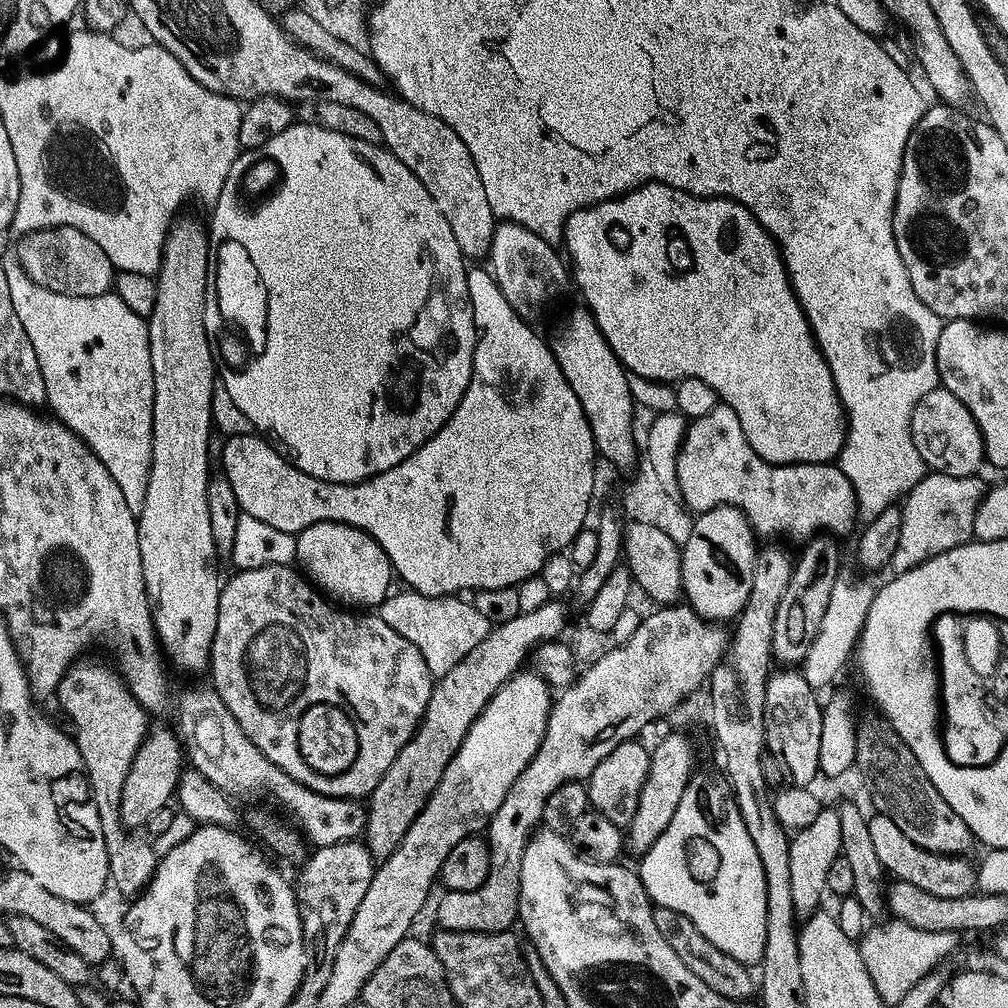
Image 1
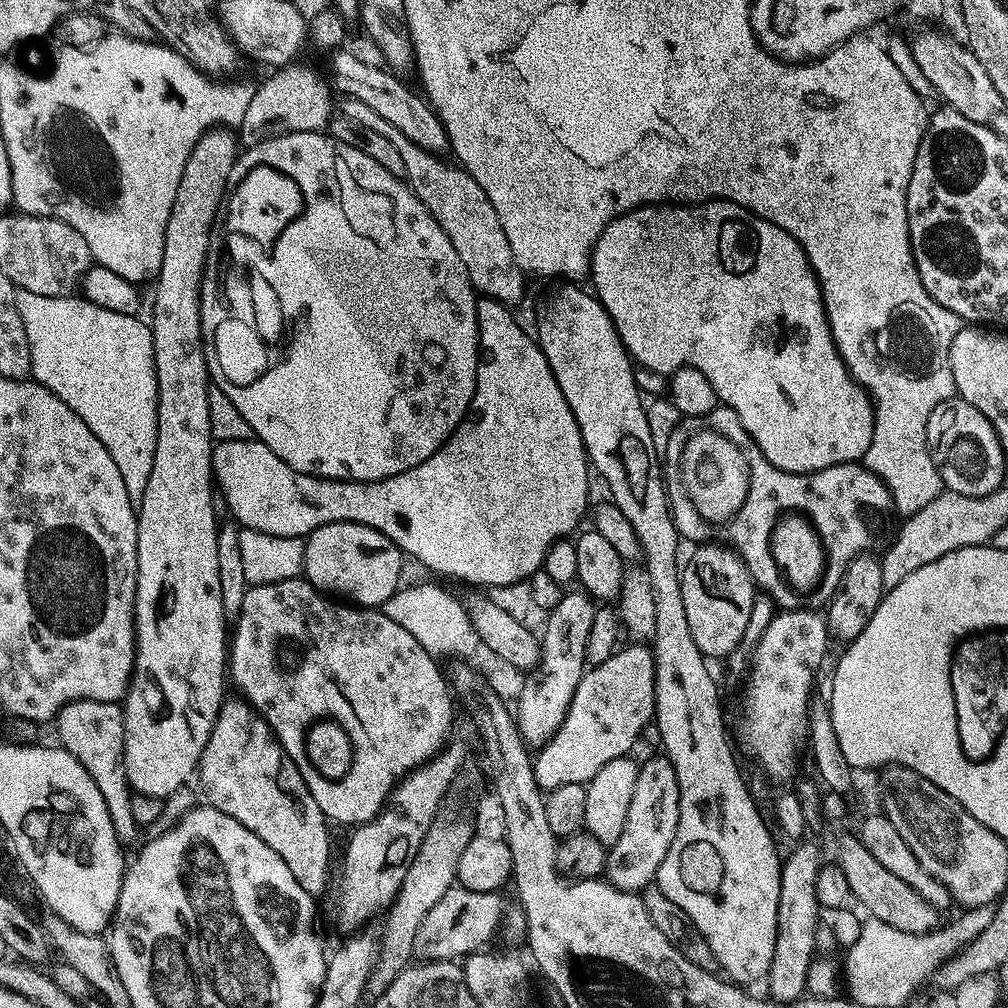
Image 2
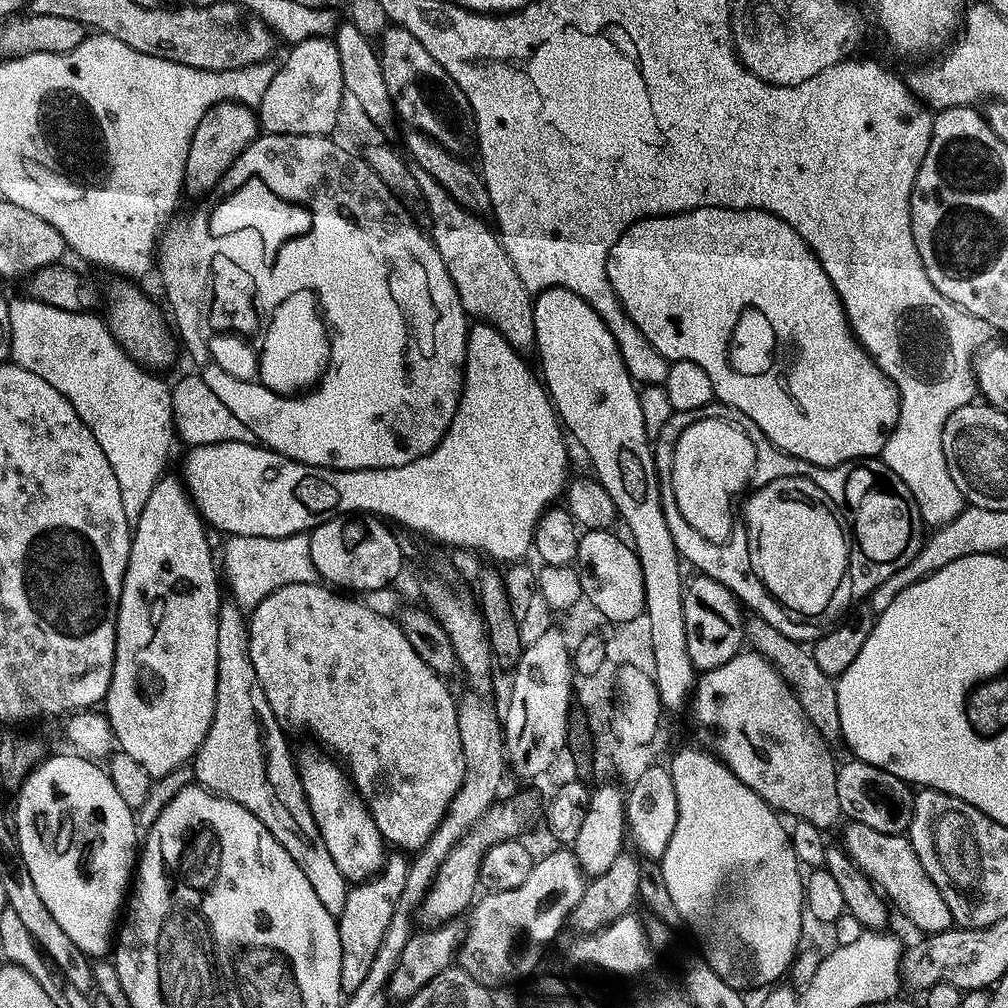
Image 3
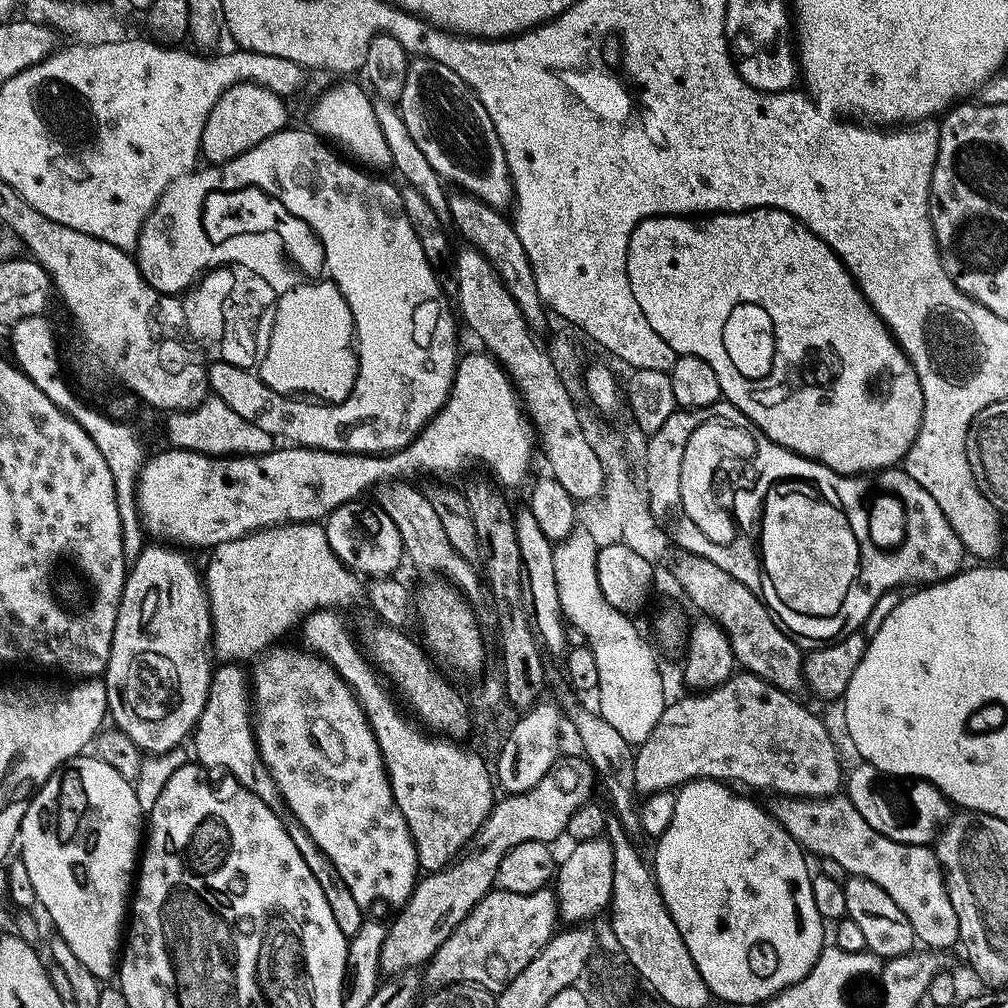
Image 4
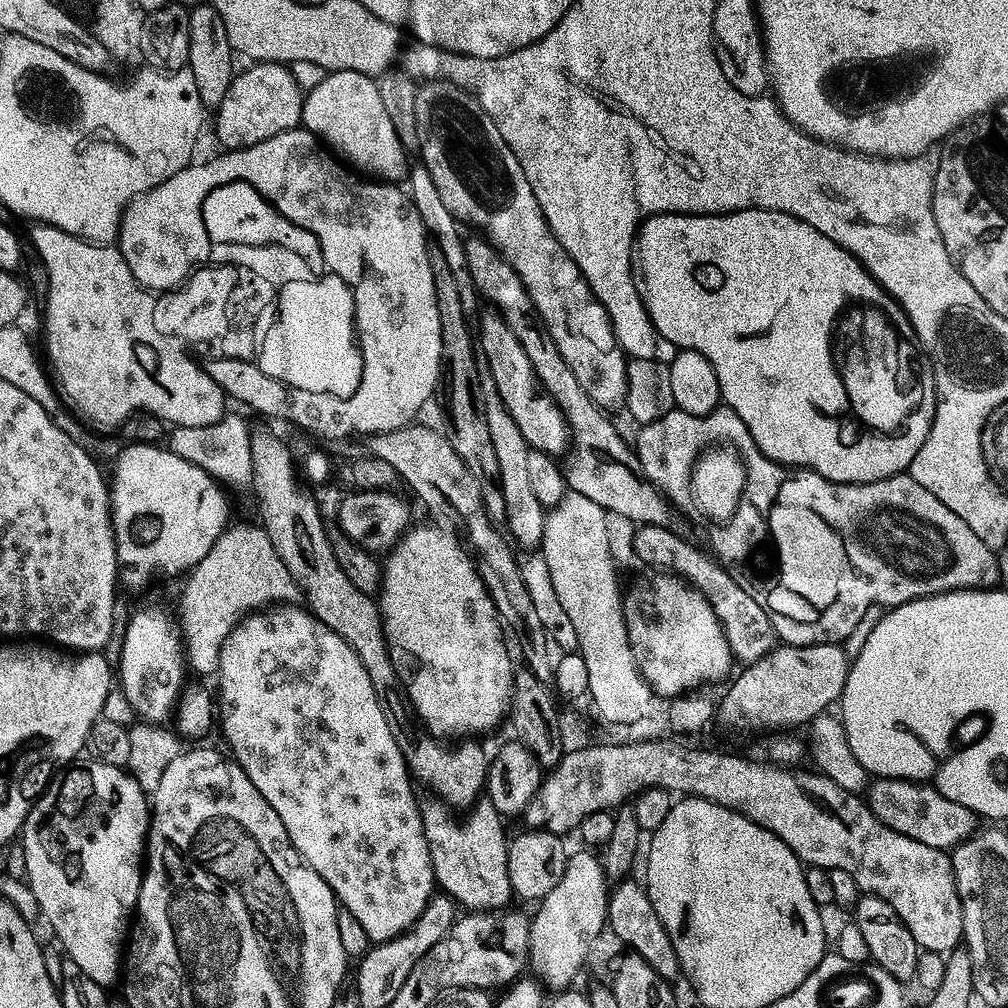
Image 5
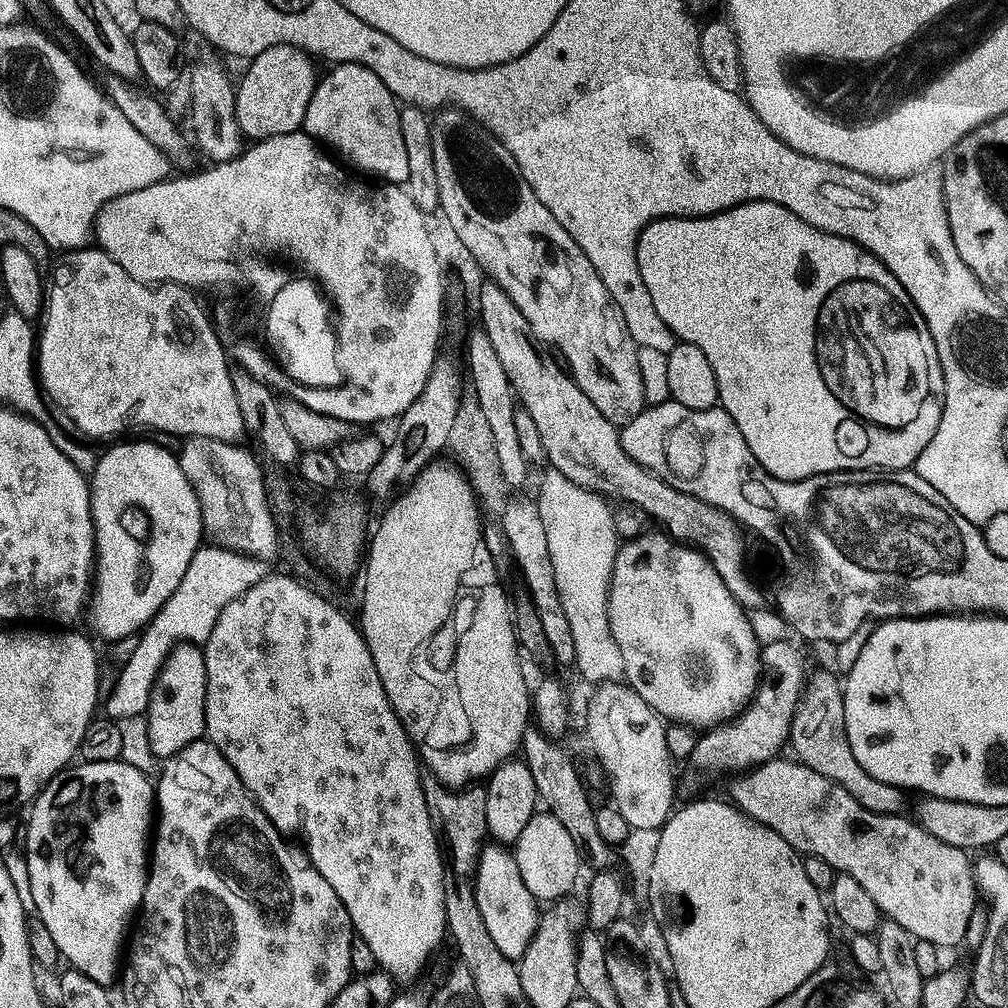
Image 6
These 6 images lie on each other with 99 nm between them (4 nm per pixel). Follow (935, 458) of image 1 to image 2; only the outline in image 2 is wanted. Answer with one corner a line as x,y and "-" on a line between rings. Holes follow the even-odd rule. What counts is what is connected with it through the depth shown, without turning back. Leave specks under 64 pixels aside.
953,398
934,406
924,435
927,455
932,455
934,471
940,475
943,487
958,494
984,496
1005,483
1006,454
1000,445
994,426
974,406

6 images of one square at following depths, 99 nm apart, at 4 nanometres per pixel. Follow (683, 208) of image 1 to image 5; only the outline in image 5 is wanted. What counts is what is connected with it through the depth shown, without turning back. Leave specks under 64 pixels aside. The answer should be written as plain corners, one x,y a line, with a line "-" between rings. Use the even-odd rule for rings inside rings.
739,208
736,212
723,212
721,216
682,216
665,212
648,217
640,225
632,250
632,277
658,334
677,349
689,348
708,359
710,366
714,366
714,374
718,374
723,403
746,422
762,454
774,463
812,469
833,484
869,484
911,469
914,454
922,450
922,442
926,442
930,434
936,413
936,379
932,376
932,365
914,343
916,332
900,307
900,301
885,292
860,259
838,246
838,242
826,238
826,234
814,230
814,226
778,210

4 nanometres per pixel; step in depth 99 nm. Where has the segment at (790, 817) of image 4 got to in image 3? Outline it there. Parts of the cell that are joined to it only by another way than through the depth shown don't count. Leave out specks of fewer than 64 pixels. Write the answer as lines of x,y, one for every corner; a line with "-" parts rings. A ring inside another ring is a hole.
851,821
843,825
844,841
842,847
849,859
869,877
875,887
897,908
920,934
944,932
953,927
950,906
946,906
946,898
934,886
930,874
922,870
922,862
918,862
918,854
914,854
912,843
907,835
879,833
863,825
862,822

